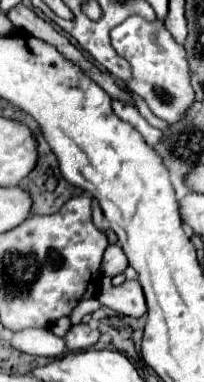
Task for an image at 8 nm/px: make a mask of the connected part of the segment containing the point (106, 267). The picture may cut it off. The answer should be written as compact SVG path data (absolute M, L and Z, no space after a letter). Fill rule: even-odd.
M108 244L106 252L104 252L104 258L102 258L100 272L102 272L104 276L114 278L114 276L122 274L126 268L128 268L128 260L126 260L122 248L120 248L118 244Z

